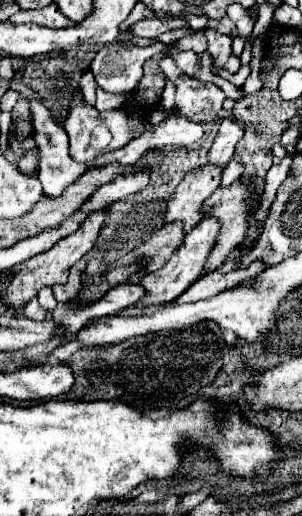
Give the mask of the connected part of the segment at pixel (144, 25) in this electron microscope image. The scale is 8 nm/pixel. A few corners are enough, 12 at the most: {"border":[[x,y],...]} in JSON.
{"border":[[145,18],[129,26],[133,36],[157,38],[187,20]]}

